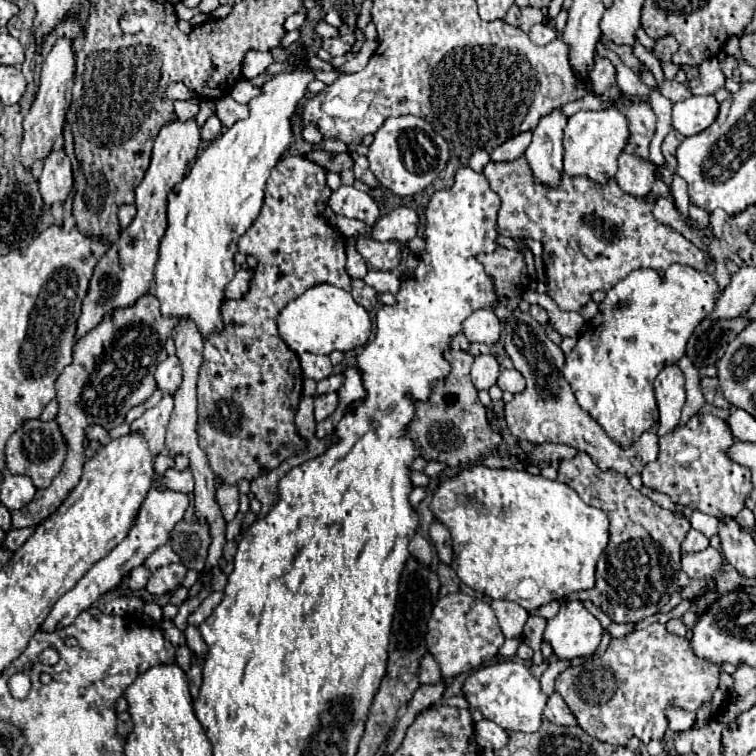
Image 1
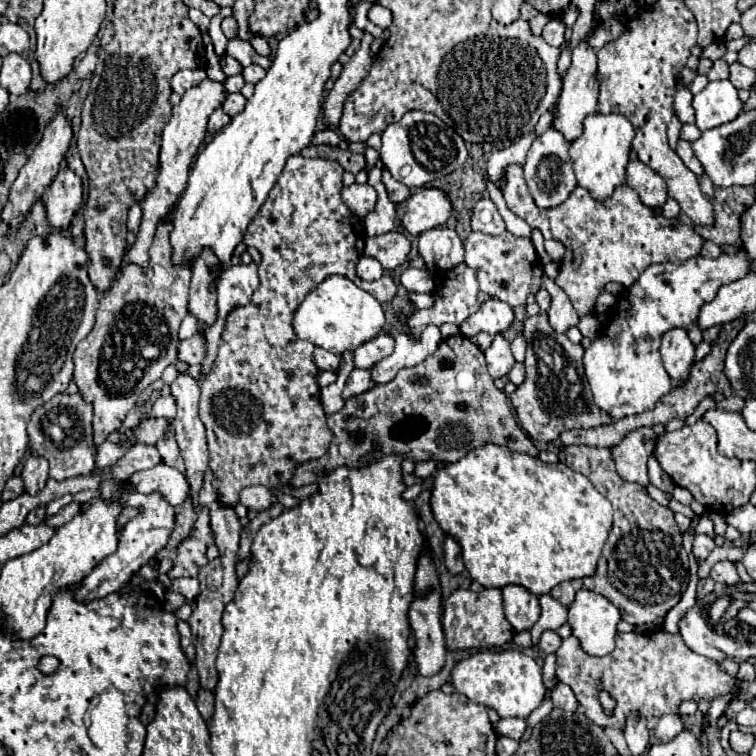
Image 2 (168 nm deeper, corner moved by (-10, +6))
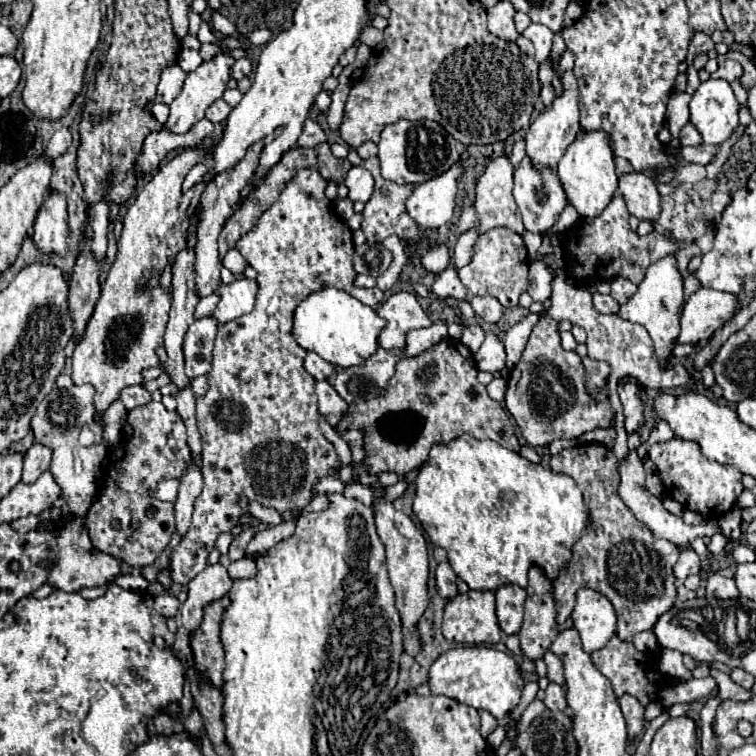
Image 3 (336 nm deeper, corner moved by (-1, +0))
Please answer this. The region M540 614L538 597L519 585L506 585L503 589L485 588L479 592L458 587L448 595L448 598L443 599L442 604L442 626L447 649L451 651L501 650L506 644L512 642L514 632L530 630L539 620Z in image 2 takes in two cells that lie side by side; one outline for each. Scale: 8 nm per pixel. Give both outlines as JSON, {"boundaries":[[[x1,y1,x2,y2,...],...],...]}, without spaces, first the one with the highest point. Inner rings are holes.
{"boundaries":[[[506,585,502,589,504,615,514,632,530,630,541,614,539,599,525,587]],[[458,587,443,599,442,626,447,649,451,651,501,650,513,639,514,627,504,615,502,589,485,588,483,591]]]}

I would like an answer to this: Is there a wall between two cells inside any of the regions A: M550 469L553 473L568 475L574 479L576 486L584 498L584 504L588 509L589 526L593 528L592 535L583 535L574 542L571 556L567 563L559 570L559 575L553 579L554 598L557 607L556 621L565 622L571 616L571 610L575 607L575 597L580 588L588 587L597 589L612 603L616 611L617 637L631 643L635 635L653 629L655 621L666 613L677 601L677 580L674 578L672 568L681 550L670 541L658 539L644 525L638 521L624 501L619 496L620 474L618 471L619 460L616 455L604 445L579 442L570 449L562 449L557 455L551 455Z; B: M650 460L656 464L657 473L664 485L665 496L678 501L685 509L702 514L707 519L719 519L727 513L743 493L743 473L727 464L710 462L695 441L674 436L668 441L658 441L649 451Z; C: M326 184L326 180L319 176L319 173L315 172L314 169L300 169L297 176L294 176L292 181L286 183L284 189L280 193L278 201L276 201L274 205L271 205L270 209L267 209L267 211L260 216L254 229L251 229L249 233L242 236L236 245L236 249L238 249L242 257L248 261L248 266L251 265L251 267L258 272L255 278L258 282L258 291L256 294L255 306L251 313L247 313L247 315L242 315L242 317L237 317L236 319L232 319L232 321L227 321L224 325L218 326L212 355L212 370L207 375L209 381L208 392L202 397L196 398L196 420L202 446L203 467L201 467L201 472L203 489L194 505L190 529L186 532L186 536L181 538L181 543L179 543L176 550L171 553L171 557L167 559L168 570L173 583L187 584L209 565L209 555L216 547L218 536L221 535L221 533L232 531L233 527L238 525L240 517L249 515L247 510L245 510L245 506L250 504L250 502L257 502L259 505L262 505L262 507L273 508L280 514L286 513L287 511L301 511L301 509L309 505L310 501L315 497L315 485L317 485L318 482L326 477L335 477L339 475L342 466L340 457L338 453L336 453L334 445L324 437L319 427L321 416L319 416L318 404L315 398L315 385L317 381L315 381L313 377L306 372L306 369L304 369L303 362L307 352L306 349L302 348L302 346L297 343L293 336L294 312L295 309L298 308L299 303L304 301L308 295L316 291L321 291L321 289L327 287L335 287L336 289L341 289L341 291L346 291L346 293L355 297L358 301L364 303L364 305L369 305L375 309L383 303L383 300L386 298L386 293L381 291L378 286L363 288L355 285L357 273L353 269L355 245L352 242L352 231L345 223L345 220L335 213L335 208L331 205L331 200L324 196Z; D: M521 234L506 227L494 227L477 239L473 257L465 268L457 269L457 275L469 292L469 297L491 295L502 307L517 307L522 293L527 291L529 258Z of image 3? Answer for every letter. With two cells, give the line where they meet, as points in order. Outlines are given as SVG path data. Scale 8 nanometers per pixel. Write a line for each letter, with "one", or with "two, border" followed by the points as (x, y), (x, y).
A: one
B: one
C: one
D: one

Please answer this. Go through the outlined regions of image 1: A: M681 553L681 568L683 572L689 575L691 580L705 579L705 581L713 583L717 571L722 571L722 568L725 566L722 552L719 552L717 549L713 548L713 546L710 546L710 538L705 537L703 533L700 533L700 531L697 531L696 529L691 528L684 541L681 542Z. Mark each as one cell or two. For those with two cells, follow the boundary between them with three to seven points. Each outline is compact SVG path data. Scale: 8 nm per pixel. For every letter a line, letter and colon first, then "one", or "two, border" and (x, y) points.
A: two, border (709, 546), (696, 552), (684, 552), (682, 554)

